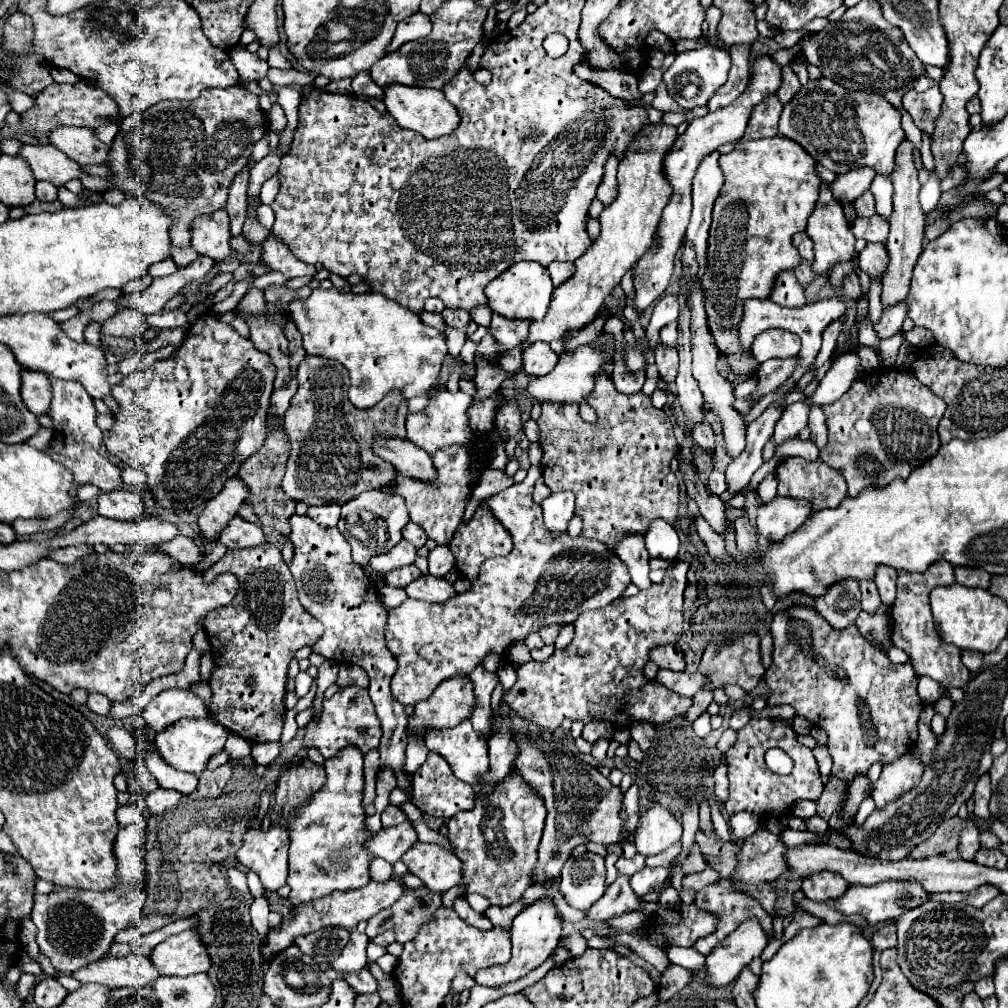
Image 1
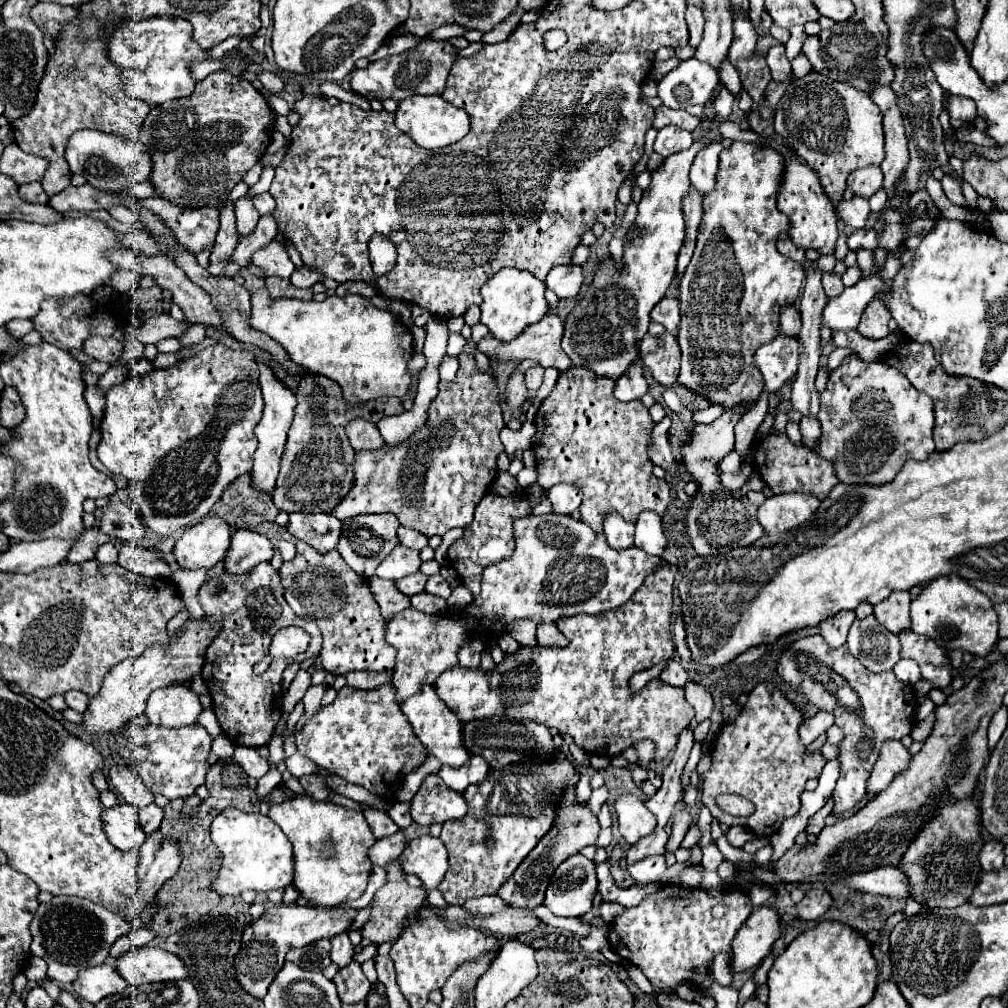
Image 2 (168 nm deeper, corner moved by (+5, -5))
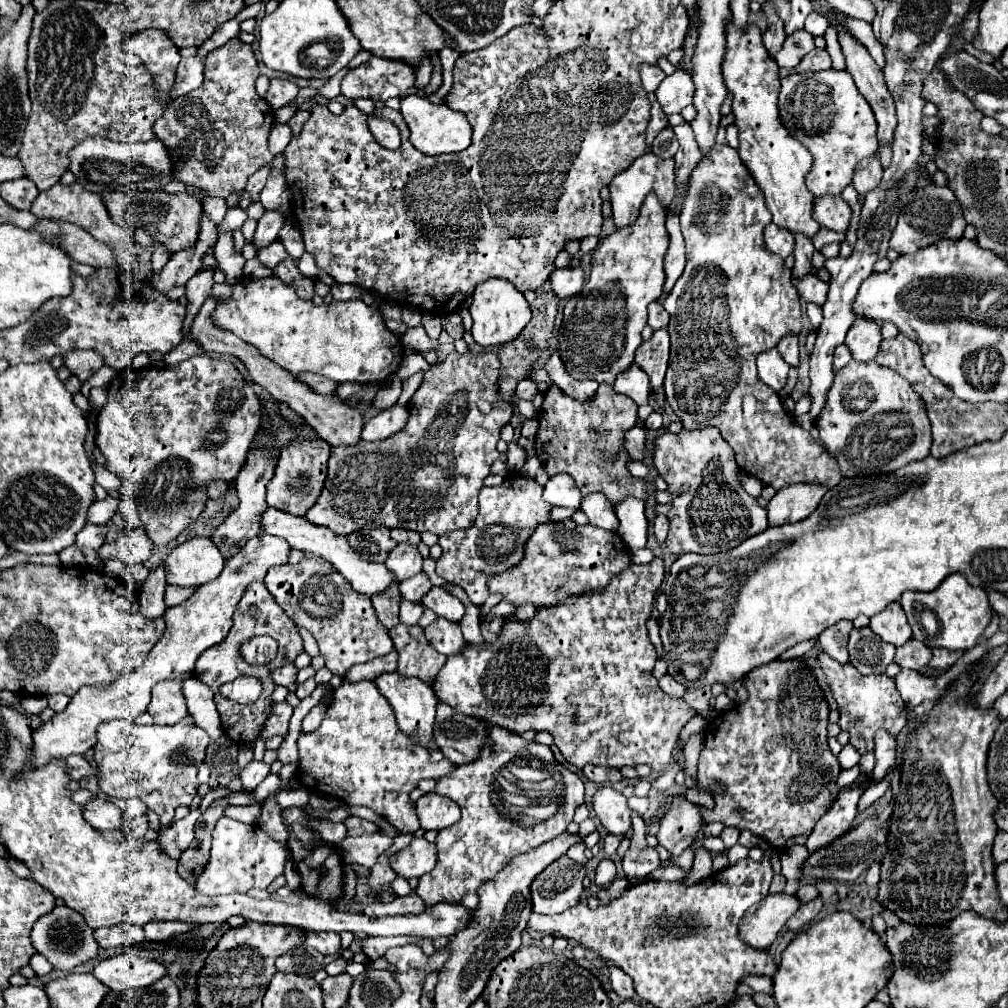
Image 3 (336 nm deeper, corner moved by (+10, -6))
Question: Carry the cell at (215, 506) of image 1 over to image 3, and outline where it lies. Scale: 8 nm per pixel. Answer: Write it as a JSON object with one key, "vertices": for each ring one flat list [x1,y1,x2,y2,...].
{"vertices":[[192,538,176,546,164,562,166,584,182,588,212,582,218,578,222,568,222,554,210,538]]}

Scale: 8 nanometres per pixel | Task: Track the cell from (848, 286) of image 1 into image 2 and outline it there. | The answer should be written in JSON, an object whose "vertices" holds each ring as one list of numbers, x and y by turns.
{"vertices":[[823,273,823,289,825,289,829,299,837,297,845,289,845,285,841,281,841,275,837,275,837,273]]}

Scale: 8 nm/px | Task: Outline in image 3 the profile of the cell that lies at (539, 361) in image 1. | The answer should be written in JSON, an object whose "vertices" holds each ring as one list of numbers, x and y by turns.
{"vertices":[[530,380,518,382,518,386,516,386,516,396,518,396,518,398,522,398,522,400,532,400,536,394,538,394,538,390,536,390,536,384,534,384,534,382,530,382]]}

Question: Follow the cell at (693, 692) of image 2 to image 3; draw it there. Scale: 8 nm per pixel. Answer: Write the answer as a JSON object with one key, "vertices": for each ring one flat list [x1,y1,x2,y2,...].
{"vertices":[[696,714,696,716,688,722,688,726,684,726,684,730,682,730,682,734,680,734,680,742,684,744,684,742,688,740,688,736,700,734,700,732,704,732,704,728,706,728,706,720,704,720,700,714]]}

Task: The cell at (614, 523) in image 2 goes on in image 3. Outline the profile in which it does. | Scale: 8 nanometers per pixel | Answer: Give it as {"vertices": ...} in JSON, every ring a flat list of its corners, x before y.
{"vertices":[[588,494,588,498,582,500,580,510,588,516,590,524,598,526,598,528,606,528,606,530,618,530,618,518,614,514,614,506,612,502,608,502,608,498,604,494]]}

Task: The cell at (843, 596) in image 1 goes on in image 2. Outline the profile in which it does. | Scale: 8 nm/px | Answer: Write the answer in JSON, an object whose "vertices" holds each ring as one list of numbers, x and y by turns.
{"vertices":[[839,611,835,613,835,617,827,617,827,621,819,623,819,633,825,637,829,647,837,649,845,645,847,631,853,621,855,621,855,611]]}

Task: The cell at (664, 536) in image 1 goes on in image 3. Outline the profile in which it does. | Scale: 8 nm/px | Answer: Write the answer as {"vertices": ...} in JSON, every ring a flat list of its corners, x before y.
{"vertices":[[624,498,622,504,614,506,614,512,620,514,618,534,628,548,644,548,648,538,648,522,644,516,644,502,638,498]]}

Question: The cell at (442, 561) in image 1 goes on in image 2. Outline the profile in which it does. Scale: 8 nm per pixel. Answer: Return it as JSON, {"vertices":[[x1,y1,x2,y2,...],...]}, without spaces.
{"vertices":[[435,573,427,579,427,587,425,587,427,593,433,593,433,595,439,595,439,597,449,597,451,595,451,587,449,583,441,577,441,573]]}

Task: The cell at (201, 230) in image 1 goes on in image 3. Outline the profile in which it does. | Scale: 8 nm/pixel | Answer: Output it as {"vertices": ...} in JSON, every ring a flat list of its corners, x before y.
{"vertices":[[138,190,138,192,104,192,102,200,106,202,106,210,114,224,136,230,142,228,148,232,156,242,164,244,168,250,178,252,194,246,200,230,200,216,202,204,196,196,190,194,168,194,162,190]]}

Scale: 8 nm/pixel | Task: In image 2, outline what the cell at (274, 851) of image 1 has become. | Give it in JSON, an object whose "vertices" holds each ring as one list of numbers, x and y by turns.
{"vertices":[[239,809,221,811,211,825,211,839,223,855,219,877,213,887,221,895,239,895,241,891,283,889,293,881,293,851,287,835,261,813,243,813]]}

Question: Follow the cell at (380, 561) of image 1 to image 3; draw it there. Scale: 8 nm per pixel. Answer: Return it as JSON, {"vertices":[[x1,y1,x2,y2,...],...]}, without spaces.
{"vertices":[[398,544,386,560,386,568,396,574,398,580,408,580,422,570,422,556,416,546]]}

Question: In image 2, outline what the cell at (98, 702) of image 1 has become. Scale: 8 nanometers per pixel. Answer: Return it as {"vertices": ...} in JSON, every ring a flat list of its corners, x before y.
{"vertices":[[69,691,69,693,65,695,67,705,69,705,71,709,79,711,79,713,85,713,85,711,87,711,89,699,91,699,91,697,89,697,89,695,85,695,85,693,81,693,81,691]]}

